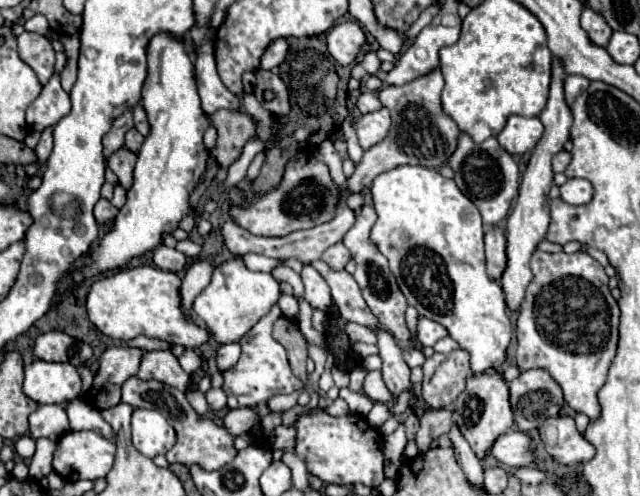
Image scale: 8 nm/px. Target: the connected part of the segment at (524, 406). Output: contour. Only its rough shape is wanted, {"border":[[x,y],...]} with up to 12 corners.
{"border":[[546,370],[510,382],[518,430],[538,428],[562,408]]}

